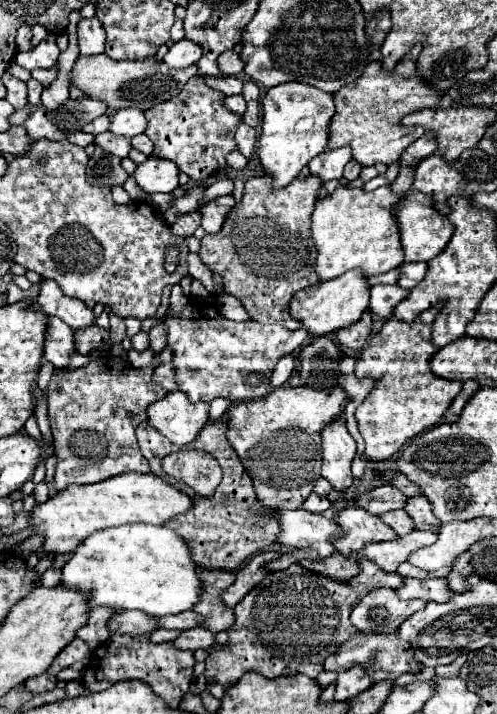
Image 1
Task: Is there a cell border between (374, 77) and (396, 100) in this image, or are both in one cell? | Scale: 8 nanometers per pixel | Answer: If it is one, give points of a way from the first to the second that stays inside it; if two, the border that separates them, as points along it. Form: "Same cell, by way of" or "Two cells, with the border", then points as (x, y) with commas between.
Same cell, by way of (390, 82)

